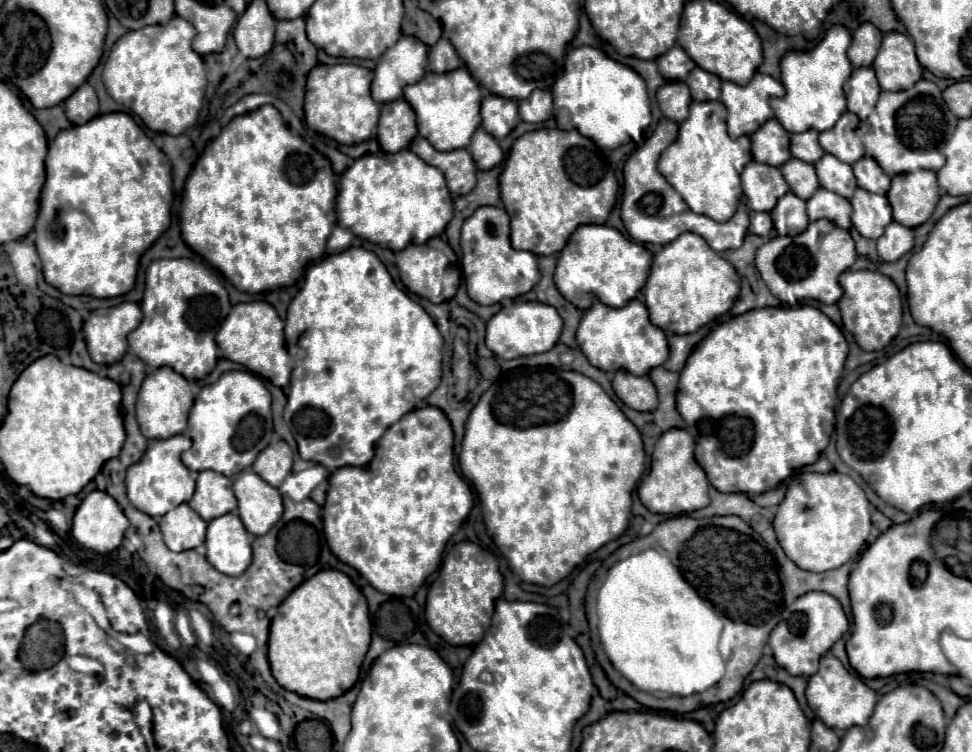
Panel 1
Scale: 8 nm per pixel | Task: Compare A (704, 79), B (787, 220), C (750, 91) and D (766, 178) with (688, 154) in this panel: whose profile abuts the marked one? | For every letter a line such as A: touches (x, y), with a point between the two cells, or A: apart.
A: touches (705, 101)
B: apart
C: touches (726, 123)
D: touches (741, 181)

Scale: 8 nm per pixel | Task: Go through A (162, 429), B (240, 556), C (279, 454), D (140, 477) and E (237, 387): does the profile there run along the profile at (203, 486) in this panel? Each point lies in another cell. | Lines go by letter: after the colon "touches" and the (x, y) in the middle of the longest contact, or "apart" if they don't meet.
A: apart
B: touches (219, 516)
C: apart
D: touches (195, 488)
E: touches (214, 470)

